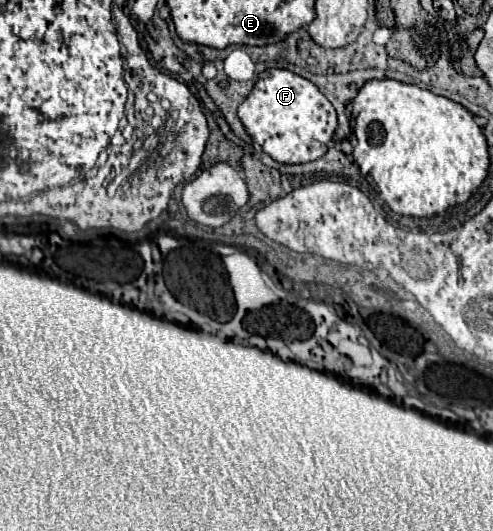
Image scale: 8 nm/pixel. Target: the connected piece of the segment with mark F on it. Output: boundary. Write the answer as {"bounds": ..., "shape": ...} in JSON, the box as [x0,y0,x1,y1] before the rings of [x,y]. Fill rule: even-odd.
{"bounds":[239,67,337,165],"shape":[[[275,67],[259,73],[251,93],[239,105],[239,119],[245,125],[245,131],[251,135],[251,139],[259,143],[265,153],[269,153],[277,163],[289,163],[289,165],[309,163],[319,159],[327,151],[327,143],[333,139],[333,133],[337,129],[337,115],[329,99],[305,77],[295,75],[287,69],[275,69]]]}

